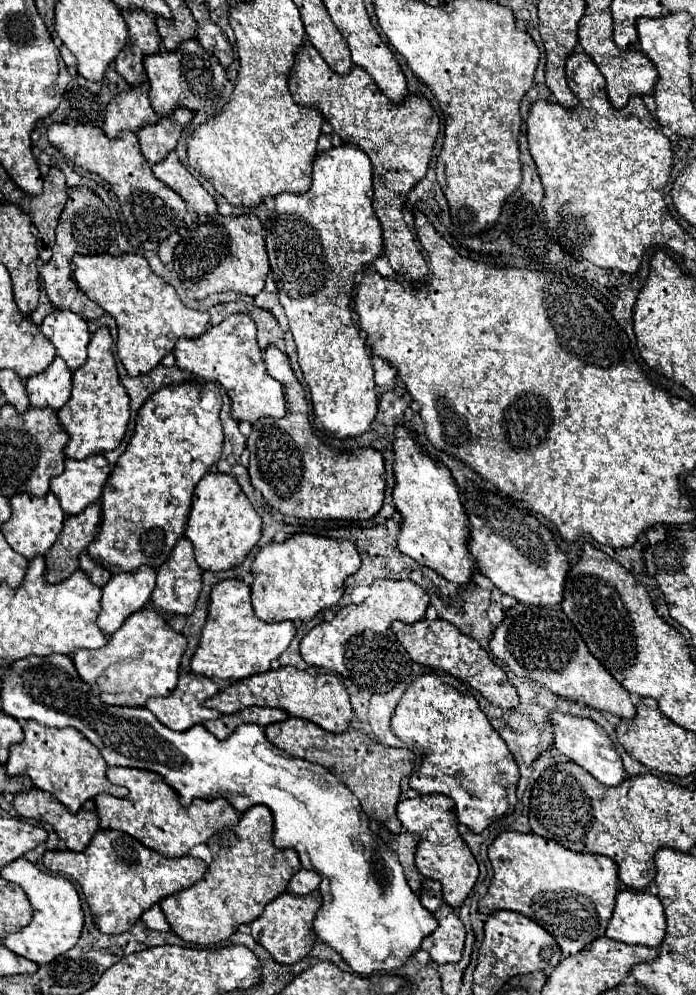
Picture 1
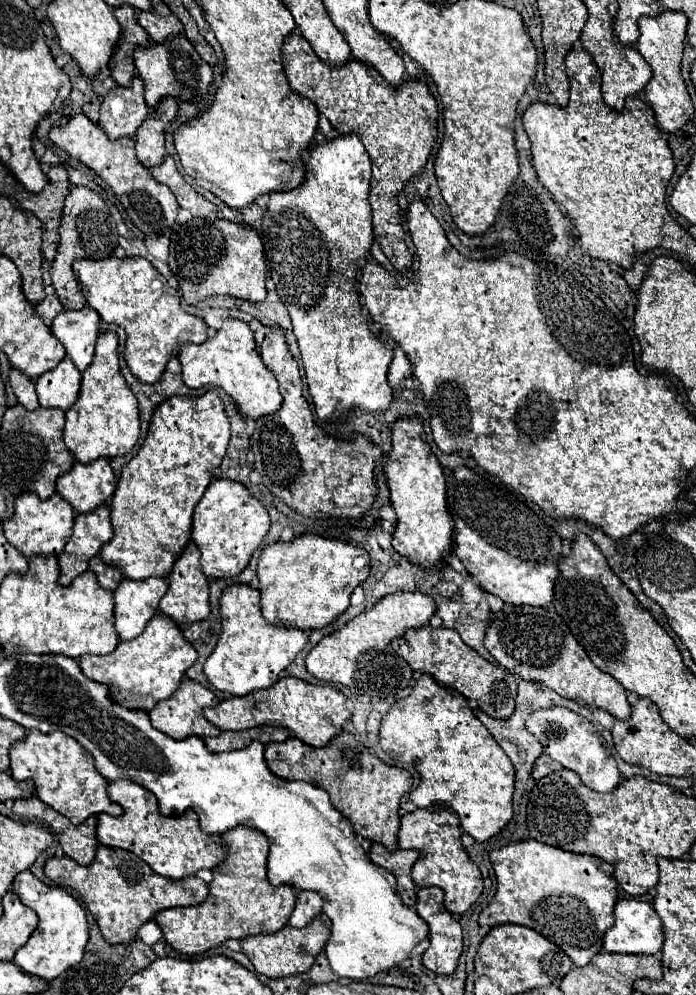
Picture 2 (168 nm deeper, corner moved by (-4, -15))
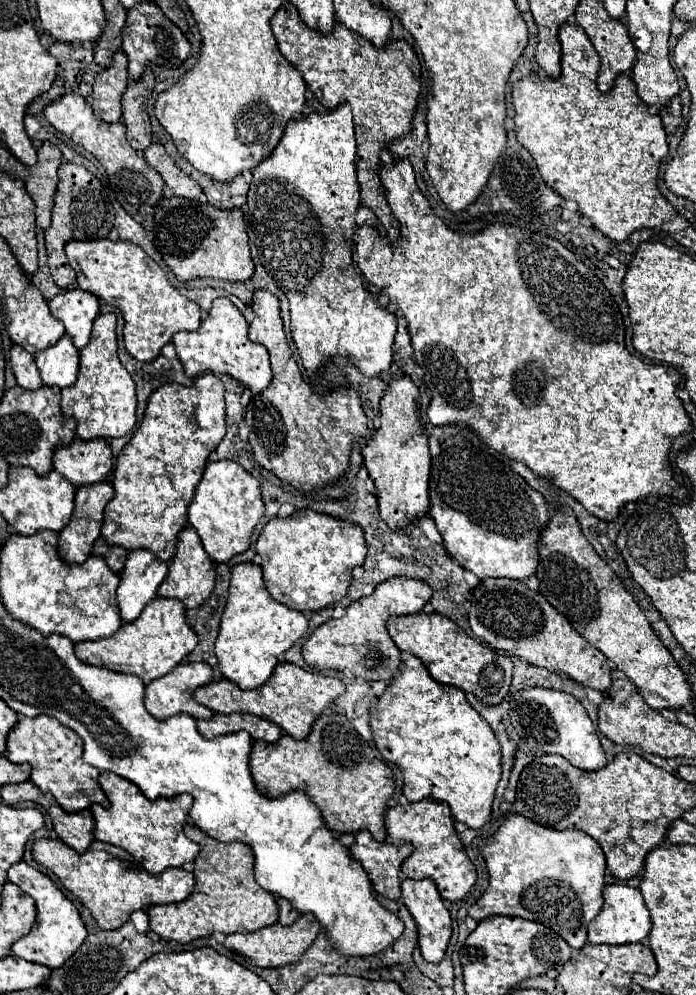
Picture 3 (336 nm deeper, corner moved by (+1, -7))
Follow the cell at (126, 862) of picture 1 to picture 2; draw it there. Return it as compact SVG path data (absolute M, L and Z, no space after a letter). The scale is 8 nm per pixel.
M99 846L93 862L89 866L79 866L71 858L49 858L45 862L45 874L57 886L73 888L85 902L87 910L95 916L101 936L111 944L123 944L137 936L141 924L151 920L159 910L175 906L197 906L209 894L207 884L197 876L187 876L179 880L163 878L155 874L139 856L119 850Z

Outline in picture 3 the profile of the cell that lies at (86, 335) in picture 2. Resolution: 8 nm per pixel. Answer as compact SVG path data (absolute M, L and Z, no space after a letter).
M74 288L60 292L56 298L48 302L48 306L52 316L64 324L66 334L72 338L74 346L82 350L88 344L92 324L100 314L98 298L90 292Z

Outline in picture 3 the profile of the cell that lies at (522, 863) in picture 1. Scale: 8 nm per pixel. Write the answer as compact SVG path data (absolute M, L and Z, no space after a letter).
M508 814L508 818L502 822L498 832L486 840L486 846L482 848L482 856L488 866L490 884L482 898L468 910L468 916L474 920L484 920L494 914L502 916L518 916L532 922L540 922L548 928L552 928L556 934L560 934L572 948L580 950L586 946L588 938L588 924L598 916L602 904L604 904L604 874L606 874L606 858L600 848L588 834L582 834L580 830L552 830L538 826L524 816Z

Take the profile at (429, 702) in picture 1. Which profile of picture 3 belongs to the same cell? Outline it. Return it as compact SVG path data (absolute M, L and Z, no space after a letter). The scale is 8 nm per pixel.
M408 656L402 672L390 682L388 690L378 698L376 708L370 710L370 726L376 746L384 760L394 762L404 772L404 796L408 802L420 802L422 798L434 798L448 802L452 816L464 822L468 828L482 828L492 816L494 792L500 782L500 742L492 728L480 714L468 704L462 690L446 684L438 684L416 656Z

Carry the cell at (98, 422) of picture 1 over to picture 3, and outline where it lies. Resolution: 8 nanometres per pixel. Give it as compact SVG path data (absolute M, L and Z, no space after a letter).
M100 314L92 328L88 346L80 350L80 372L74 386L62 390L62 416L76 420L76 434L80 440L120 438L136 424L136 392L134 380L120 364L116 354L116 316Z

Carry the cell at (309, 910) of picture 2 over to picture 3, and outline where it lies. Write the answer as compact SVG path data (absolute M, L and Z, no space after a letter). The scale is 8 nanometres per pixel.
M278 898L278 906L280 906L280 924L284 924L284 926L294 924L294 920L300 916L300 912L286 898Z

